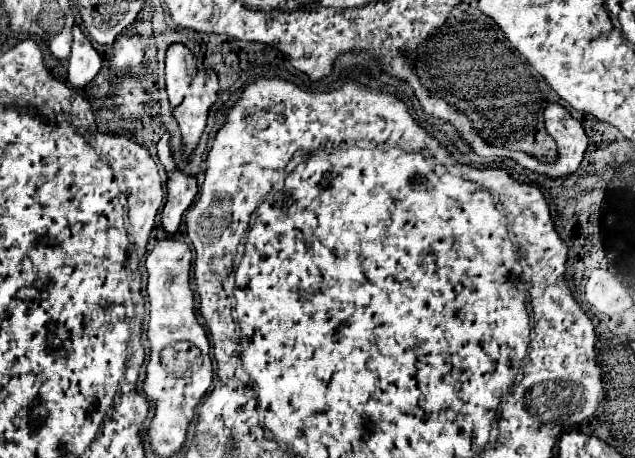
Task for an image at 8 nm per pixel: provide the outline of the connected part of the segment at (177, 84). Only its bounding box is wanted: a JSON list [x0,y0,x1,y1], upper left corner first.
[165,44,197,108]

